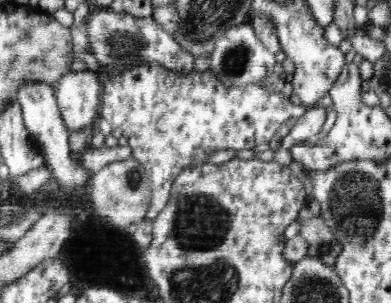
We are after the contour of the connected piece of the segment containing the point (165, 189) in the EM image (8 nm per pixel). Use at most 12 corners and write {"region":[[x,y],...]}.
{"region":[[157,63],[100,78],[101,118],[149,173],[145,218],[219,149],[309,110]]}

